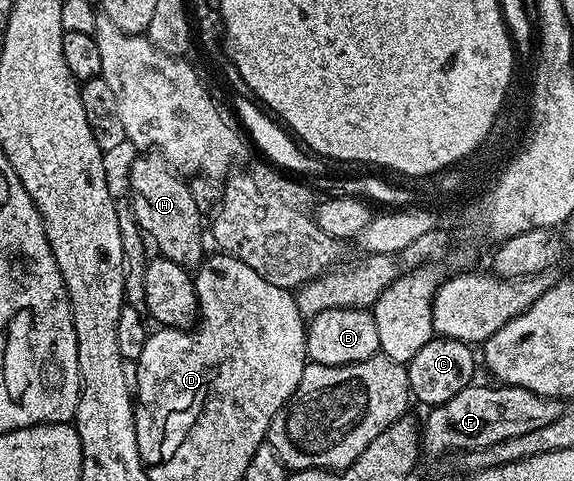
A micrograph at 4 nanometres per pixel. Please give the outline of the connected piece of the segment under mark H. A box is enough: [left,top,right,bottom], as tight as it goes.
[131,153,204,270]

